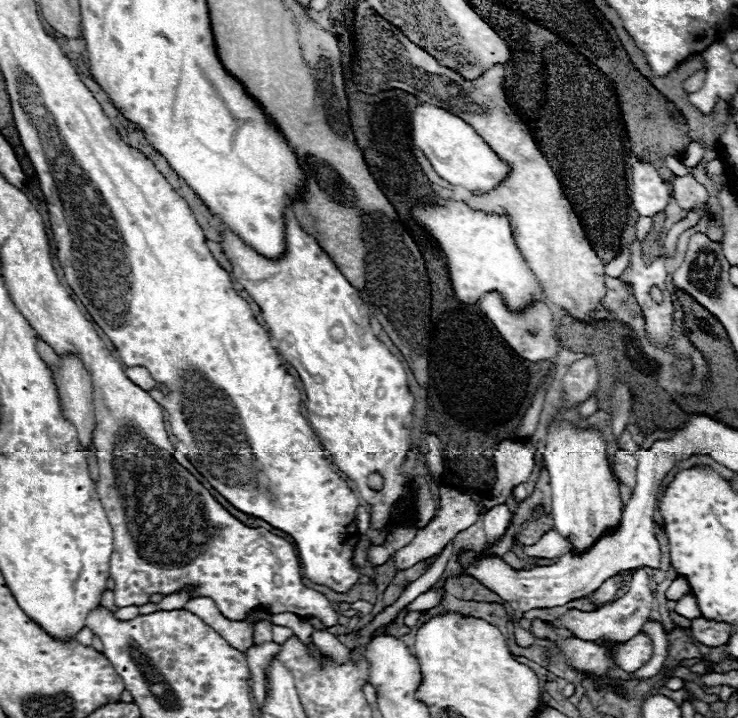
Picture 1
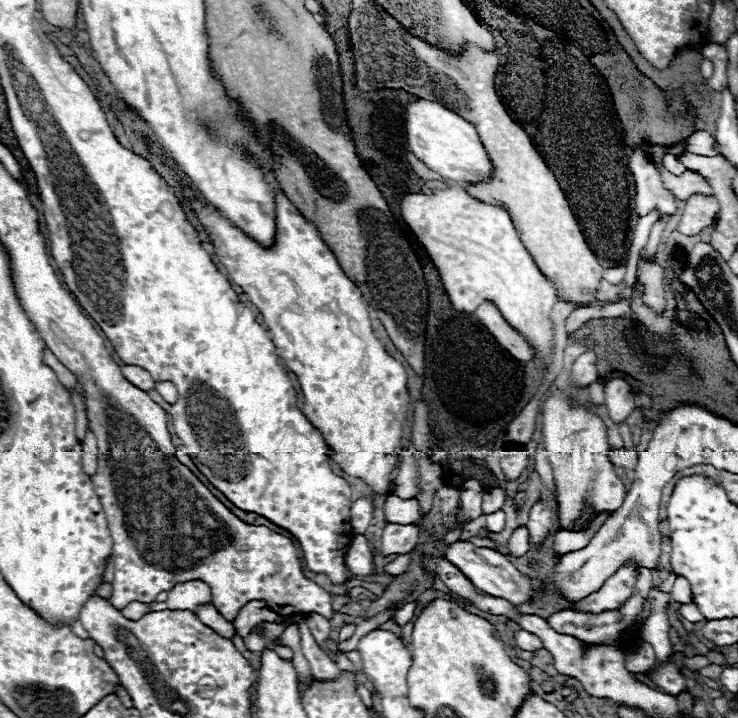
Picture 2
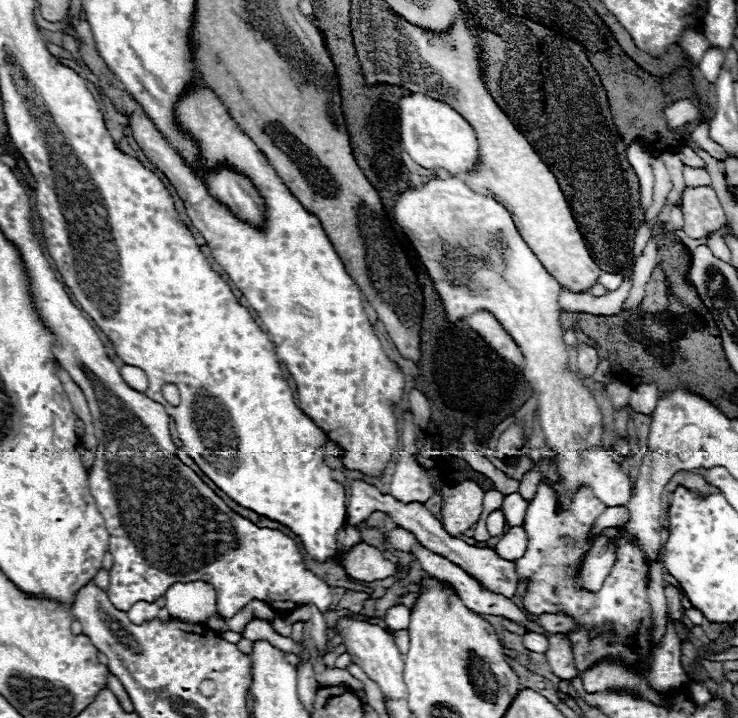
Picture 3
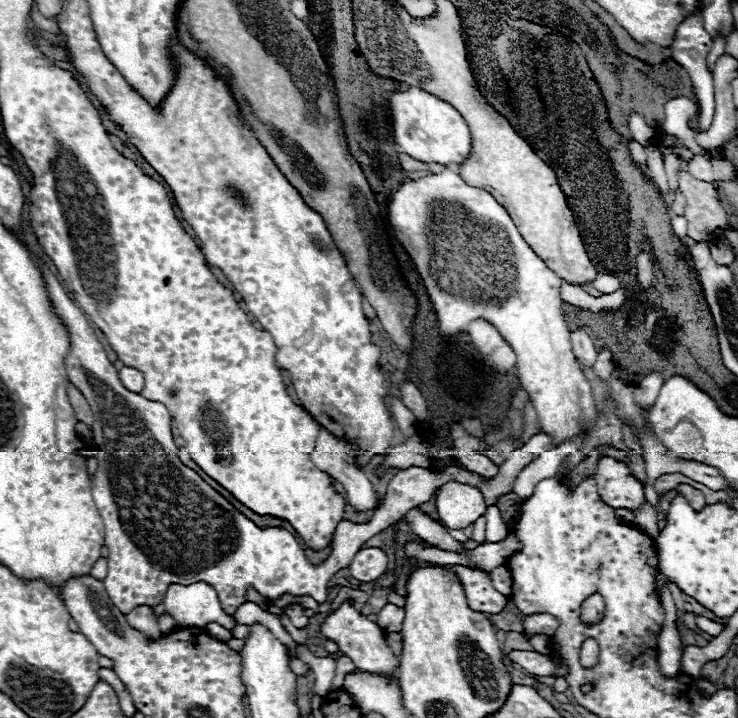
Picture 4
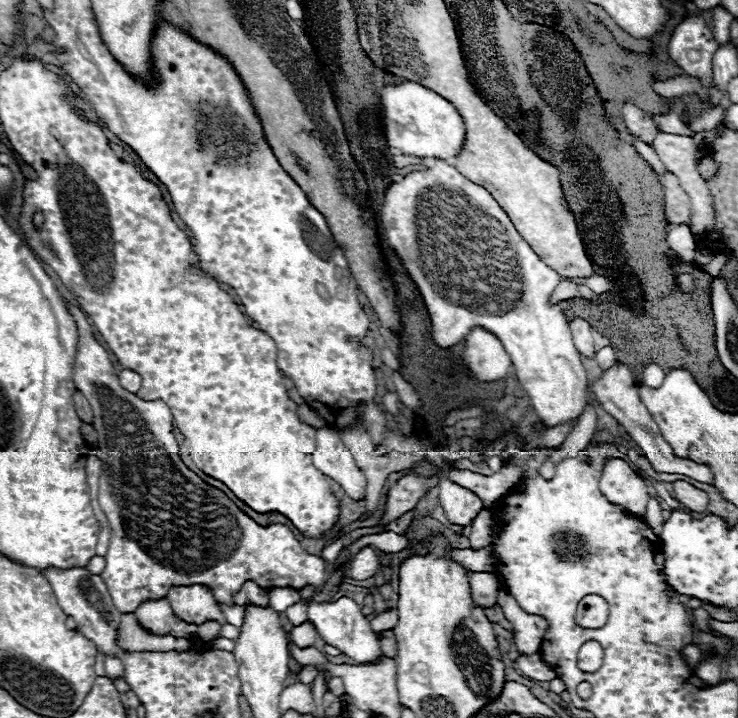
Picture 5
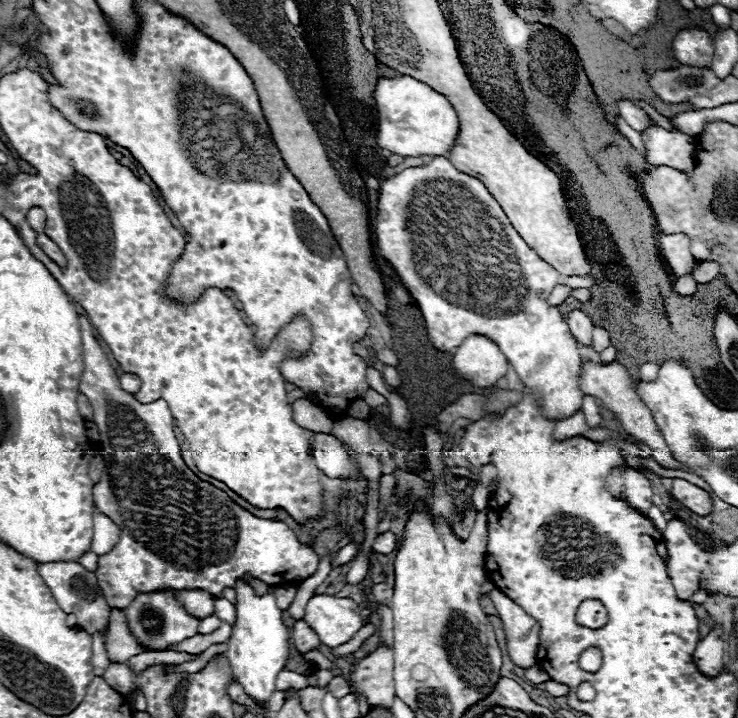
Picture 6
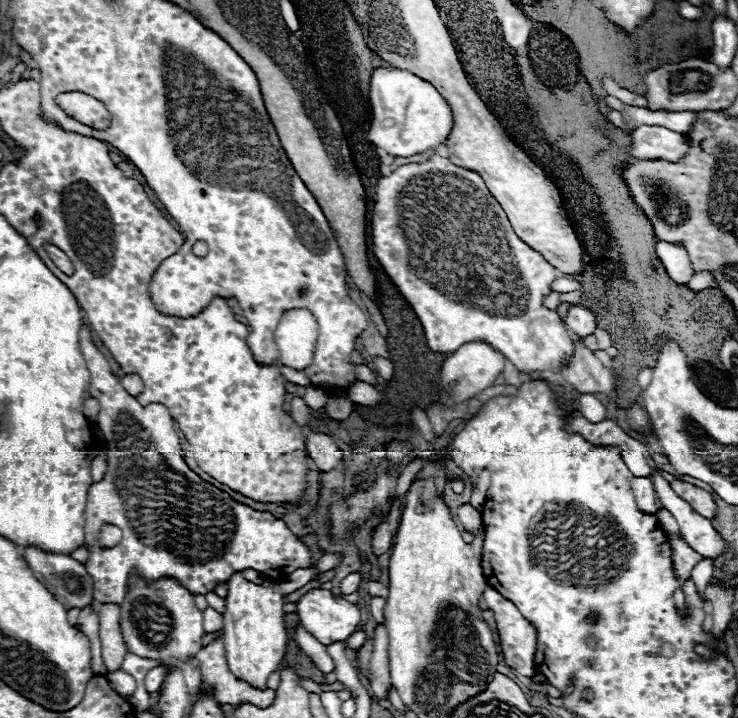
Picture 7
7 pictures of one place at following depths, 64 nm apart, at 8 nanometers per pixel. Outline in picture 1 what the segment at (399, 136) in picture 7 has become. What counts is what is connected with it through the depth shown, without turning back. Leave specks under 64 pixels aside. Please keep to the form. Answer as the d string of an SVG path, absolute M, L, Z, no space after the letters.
M420 104L412 110L412 144L432 164L438 176L450 184L460 184L470 192L488 192L506 176L508 166L490 150L474 128L456 114L434 104Z

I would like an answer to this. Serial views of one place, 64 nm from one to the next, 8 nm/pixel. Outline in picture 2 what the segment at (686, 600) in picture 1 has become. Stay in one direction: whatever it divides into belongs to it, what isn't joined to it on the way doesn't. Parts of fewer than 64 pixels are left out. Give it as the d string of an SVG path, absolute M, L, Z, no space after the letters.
M690 602L690 604L680 604L678 612L680 612L686 620L690 620L690 622L700 622L700 620L704 620L704 617L698 611L698 607L693 602Z

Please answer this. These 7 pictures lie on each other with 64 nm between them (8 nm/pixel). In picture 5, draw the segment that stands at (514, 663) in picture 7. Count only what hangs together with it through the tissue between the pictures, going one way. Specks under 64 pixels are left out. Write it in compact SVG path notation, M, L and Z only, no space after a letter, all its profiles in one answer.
M498 590L498 600L496 604L502 608L506 620L512 624L512 634L514 634L514 644L516 644L516 652L520 656L530 656L534 652L538 652L544 630L546 630L546 622L540 616L528 614L524 612L518 602L504 590Z

